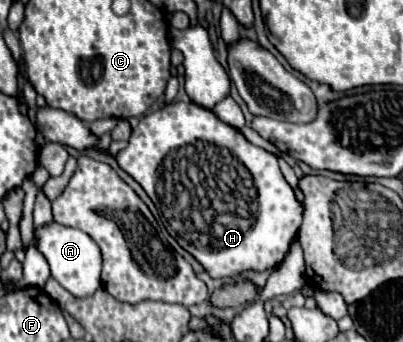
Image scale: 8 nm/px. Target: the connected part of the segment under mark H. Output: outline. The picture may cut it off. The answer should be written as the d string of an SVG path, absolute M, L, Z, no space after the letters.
M171 102L141 118L127 146L111 156L115 156L121 170L141 184L147 196L155 202L167 232L181 244L181 248L205 266L211 278L237 276L243 270L277 268L289 252L289 244L303 218L303 206L295 200L291 186L283 178L277 156L253 146L237 128L221 122L211 110L193 102Z

